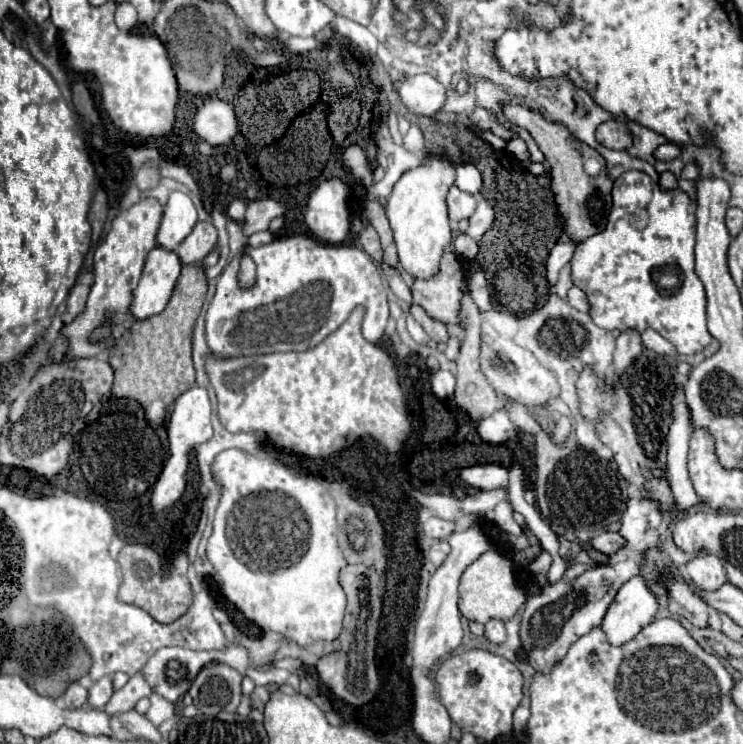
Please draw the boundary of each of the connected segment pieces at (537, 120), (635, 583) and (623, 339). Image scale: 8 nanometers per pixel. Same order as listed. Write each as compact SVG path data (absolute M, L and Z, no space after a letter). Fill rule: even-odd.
M504 102L502 104L504 116L512 126L524 128L530 132L530 136L534 138L534 142L538 144L538 148L542 150L544 158L550 164L550 172L552 172L552 192L554 192L554 202L558 206L558 212L564 220L564 232L568 234L568 238L574 244L584 242L588 236L594 236L596 232L602 232L606 228L608 222L608 212L612 208L612 198L610 198L610 190L612 190L612 180L608 178L606 172L602 172L596 178L590 178L584 172L584 162L586 158L600 158L600 154L590 148L588 144L580 142L568 128L564 128L560 122L550 122L546 120L538 110L530 110L526 106L520 104L510 104Z
M642 576L624 582L602 620L602 630L606 632L608 642L622 646L632 640L654 620L656 610L658 600Z
M630 328L628 332L622 332L616 338L616 352L614 352L614 380L620 378L620 374L636 360L636 356L640 356L642 352L642 340L640 340L640 332L636 332L636 328Z

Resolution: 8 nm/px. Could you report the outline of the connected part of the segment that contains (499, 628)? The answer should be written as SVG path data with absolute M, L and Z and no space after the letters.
M490 620L486 624L486 640L492 644L504 644L506 640L506 630L500 620Z

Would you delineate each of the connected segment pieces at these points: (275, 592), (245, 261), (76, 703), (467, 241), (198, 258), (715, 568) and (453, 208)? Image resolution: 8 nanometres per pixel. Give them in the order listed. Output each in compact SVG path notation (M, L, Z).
M224 450L224 452L220 452L214 460L214 464L212 464L212 480L216 484L220 484L220 504L218 504L218 510L216 510L216 516L214 516L212 536L208 538L206 556L220 576L220 588L222 588L222 594L226 596L226 600L230 600L250 622L254 622L262 630L270 630L270 632L288 636L298 646L306 646L306 644L312 644L312 642L318 642L318 640L334 640L342 632L342 618L344 618L344 610L346 610L346 594L344 594L342 586L338 584L338 572L346 566L346 560L342 556L342 550L340 550L338 538L336 538L336 534L338 534L336 504L334 504L334 500L332 500L332 504L308 504L308 502L316 502L316 496L324 496L324 500L326 500L328 490L322 484L318 484L314 478L304 476L304 474L284 466L276 458L258 458L258 456L248 454L244 450Z
M242 256L240 260L238 280L240 280L240 288L252 288L252 284L256 282L256 264L248 256Z
M74 682L74 684L68 686L68 690L64 692L62 698L64 698L64 704L66 704L68 708L80 708L80 706L84 706L86 700L88 700L88 690L82 688L78 682Z
M458 234L454 240L454 248L456 248L456 254L466 262L472 262L478 254L478 244L468 234Z
M198 222L190 236L176 248L182 264L200 264L218 242L218 232L212 222Z
M700 552L686 564L688 578L698 590L716 590L726 582L726 572L716 554Z
M452 186L448 192L448 212L450 212L450 220L456 224L462 218L470 218L476 210L476 196L462 192L458 186Z

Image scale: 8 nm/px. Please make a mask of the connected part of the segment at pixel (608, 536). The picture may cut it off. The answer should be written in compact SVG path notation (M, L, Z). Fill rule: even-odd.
M602 532L590 540L590 546L602 554L614 554L618 548L624 546L624 538L618 532Z

